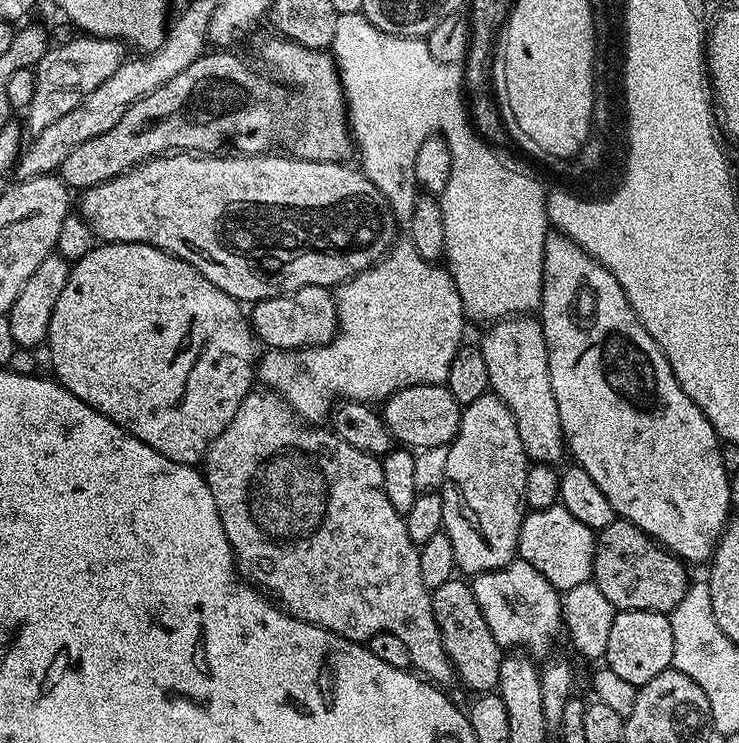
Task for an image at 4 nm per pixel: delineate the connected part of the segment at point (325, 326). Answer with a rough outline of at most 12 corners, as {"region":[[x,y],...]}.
{"region":[[322,286],[257,300],[250,323],[268,350],[317,348],[338,331]]}

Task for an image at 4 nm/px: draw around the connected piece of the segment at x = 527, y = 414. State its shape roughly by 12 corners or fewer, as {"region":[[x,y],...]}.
{"region":[[497,320],[478,347],[529,461],[559,465],[564,427],[544,331]]}

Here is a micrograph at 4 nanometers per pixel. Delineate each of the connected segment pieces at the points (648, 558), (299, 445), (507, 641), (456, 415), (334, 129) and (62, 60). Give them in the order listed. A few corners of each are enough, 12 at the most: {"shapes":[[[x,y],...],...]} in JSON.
{"shapes":[[[629,520],[599,529],[592,580],[619,611],[671,614],[685,561]],[[253,390],[202,461],[222,526],[328,524],[328,624],[457,679],[382,466]],[[530,562],[471,577],[504,650],[549,655],[561,593]],[[444,384],[403,388],[382,404],[393,441],[447,449],[462,405]],[[272,38],[268,68],[300,91],[297,160],[354,152],[340,70],[327,51]],[[76,34],[34,66],[29,133],[74,110],[126,53]]]}

